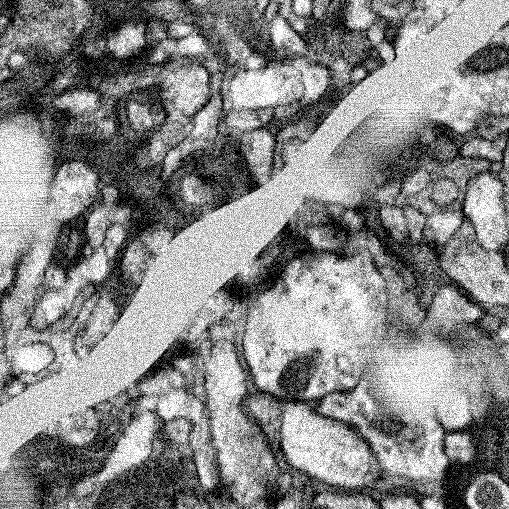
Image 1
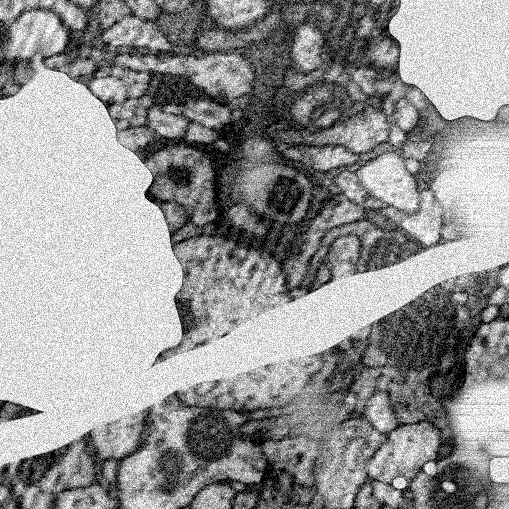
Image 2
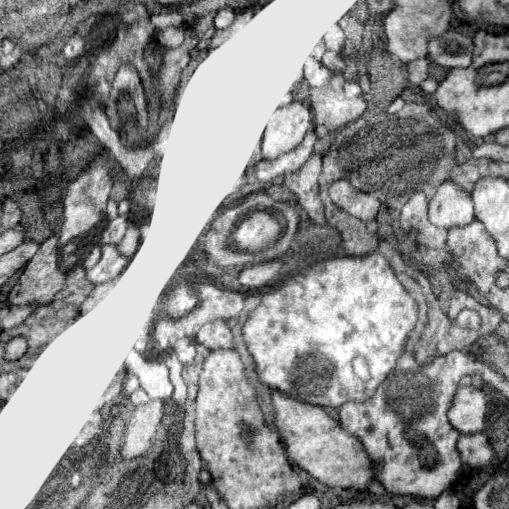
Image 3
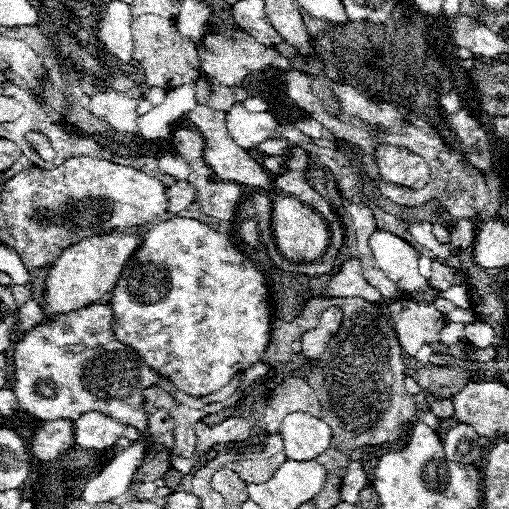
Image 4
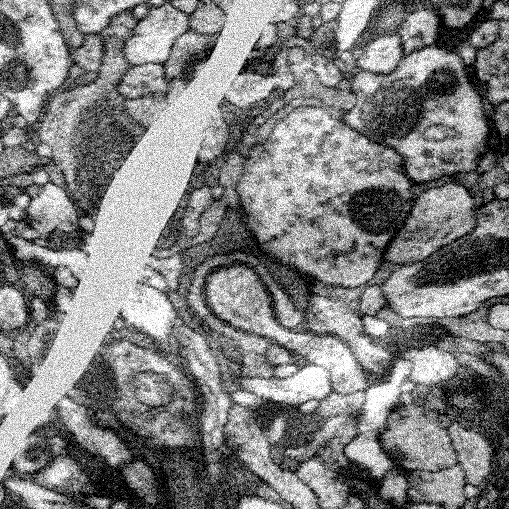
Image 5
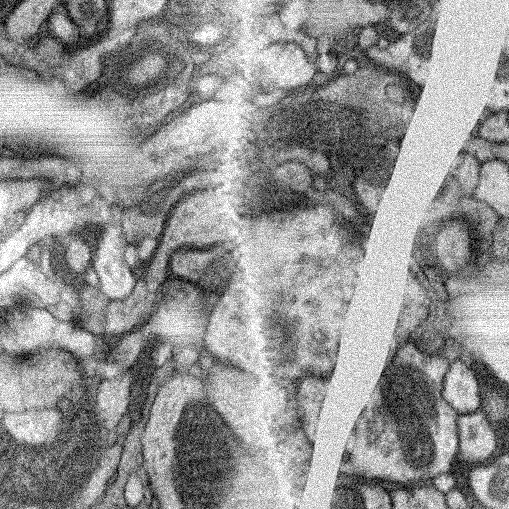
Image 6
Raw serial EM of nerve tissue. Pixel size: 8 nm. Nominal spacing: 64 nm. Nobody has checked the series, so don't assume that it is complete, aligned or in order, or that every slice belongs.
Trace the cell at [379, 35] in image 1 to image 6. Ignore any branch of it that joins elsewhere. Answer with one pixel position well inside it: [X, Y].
[369, 36]

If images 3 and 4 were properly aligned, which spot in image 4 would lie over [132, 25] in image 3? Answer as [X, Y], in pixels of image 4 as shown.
[466, 187]

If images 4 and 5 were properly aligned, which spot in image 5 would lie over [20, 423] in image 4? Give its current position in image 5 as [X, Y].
[447, 37]

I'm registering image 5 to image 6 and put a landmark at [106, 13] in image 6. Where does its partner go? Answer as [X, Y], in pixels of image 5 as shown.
[41, 429]

